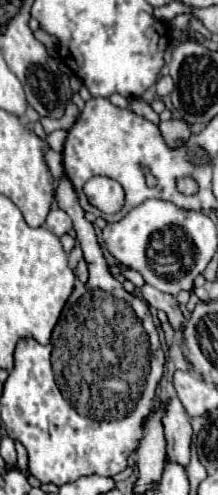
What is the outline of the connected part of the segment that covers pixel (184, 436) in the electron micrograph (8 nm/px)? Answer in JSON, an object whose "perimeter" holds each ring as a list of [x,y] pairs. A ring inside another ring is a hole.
{"perimeter":[[[179,398],[165,400],[165,412],[161,418],[165,440],[167,440],[167,456],[181,466],[189,464],[189,448],[191,448],[191,424],[189,416],[179,402]]]}

